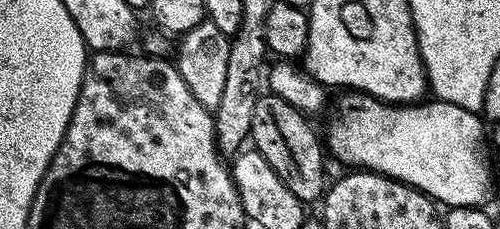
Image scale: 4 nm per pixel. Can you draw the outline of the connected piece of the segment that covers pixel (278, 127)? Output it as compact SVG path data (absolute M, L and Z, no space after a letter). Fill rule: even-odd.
M264 92L253 108L250 141L254 149L265 156L269 168L281 176L289 192L293 192L293 196L297 196L297 200L304 204L311 204L322 199L329 185L329 177L327 178L327 170L323 167L324 143L307 122L310 122L308 115L293 108L293 104L281 100L281 96Z

